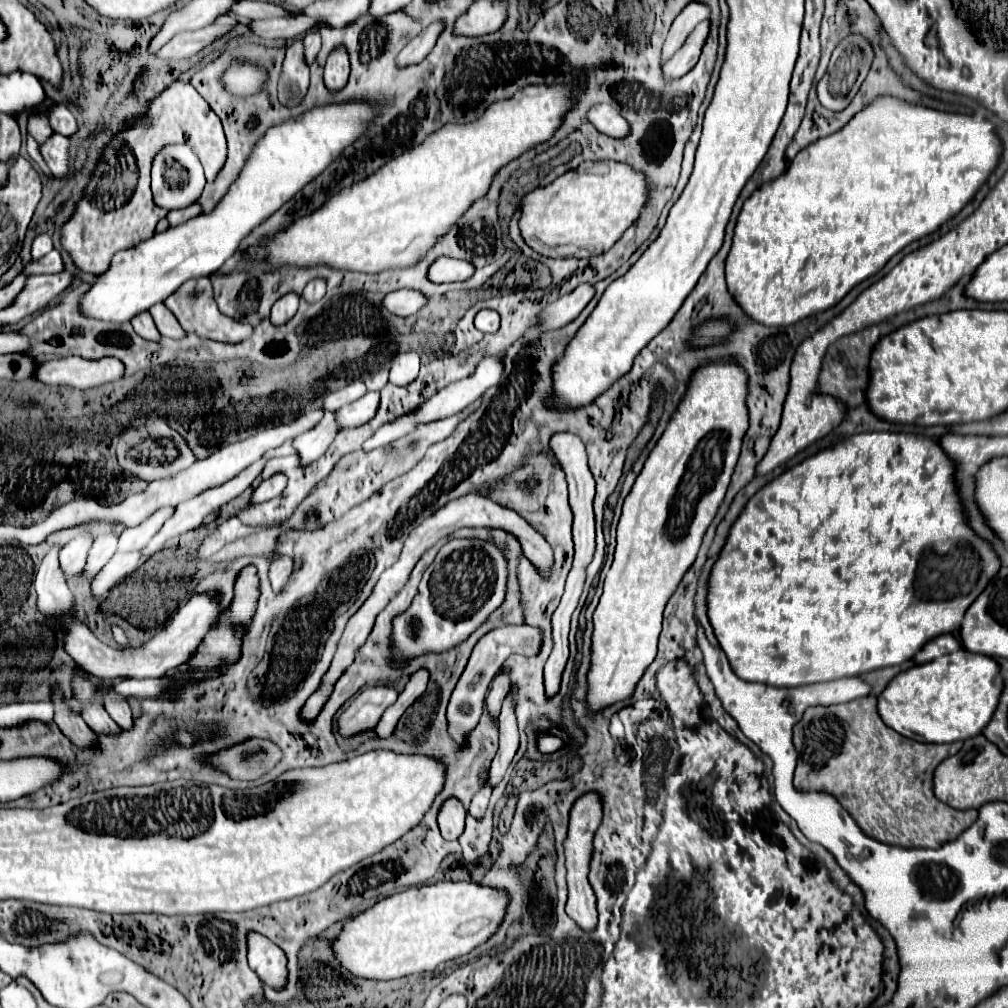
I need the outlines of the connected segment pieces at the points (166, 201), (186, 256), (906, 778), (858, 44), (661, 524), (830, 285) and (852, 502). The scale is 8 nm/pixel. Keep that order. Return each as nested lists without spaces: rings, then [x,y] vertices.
[[[169,145],[165,147],[153,161],[153,199],[159,207],[171,211],[171,209],[181,209],[185,205],[193,205],[205,187],[205,175],[199,159],[187,145]]]
[[[363,101],[315,107],[297,119],[271,127],[255,145],[239,179],[213,209],[213,213],[189,219],[183,225],[155,233],[133,249],[119,251],[107,273],[99,275],[89,293],[81,299],[87,317],[103,321],[129,321],[151,305],[165,301],[179,285],[189,279],[215,273],[239,247],[253,227],[275,213],[285,201],[315,179],[347,145],[359,139],[377,107]]]
[[[861,697],[861,699],[849,701],[849,703],[829,705],[829,707],[809,707],[809,709],[805,711],[803,719],[793,727],[793,745],[795,745],[797,753],[799,753],[799,761],[797,761],[797,769],[795,769],[795,787],[797,787],[799,791],[823,791],[823,793],[833,795],[833,797],[843,805],[843,809],[847,809],[847,813],[849,813],[851,817],[855,817],[855,823],[859,825],[859,829],[861,829],[863,833],[867,833],[871,839],[877,839],[877,841],[881,841],[881,843],[885,843],[885,845],[899,845],[899,847],[907,847],[907,849],[909,849],[909,847],[933,847],[933,849],[937,849],[937,847],[941,847],[941,845],[957,839],[969,825],[975,823],[975,819],[977,819],[977,809],[957,811],[957,809],[941,803],[941,801],[933,795],[933,771],[935,771],[935,767],[937,767],[943,759],[947,759],[949,755],[955,755],[955,753],[961,749],[963,741],[955,741],[955,743],[947,743],[947,745],[933,745],[933,743],[919,743],[919,741],[907,739],[907,737],[899,735],[897,731],[889,729],[889,727],[881,721],[881,717],[877,715],[875,705],[877,705],[877,699],[875,699],[875,697]]]
[[[861,35],[845,37],[845,41],[841,41],[841,45],[835,47],[833,57],[829,61],[829,67],[827,67],[827,73],[817,83],[817,97],[819,97],[821,105],[831,109],[831,111],[845,109],[853,101],[855,93],[859,91],[863,79],[867,77],[871,61],[873,61],[873,49],[871,49],[871,45]]]
[[[733,357],[715,361],[713,365],[701,365],[689,379],[685,397],[671,415],[663,435],[651,449],[633,489],[625,497],[623,513],[617,525],[615,561],[605,575],[603,595],[593,613],[593,637],[591,637],[591,667],[587,671],[587,711],[597,715],[617,701],[631,699],[637,681],[657,655],[657,639],[661,633],[663,609],[677,589],[683,573],[697,557],[701,539],[711,525],[725,491],[729,487],[737,457],[741,453],[741,439],[749,429],[749,413],[745,409],[745,397],[749,395],[749,381],[745,369],[737,365]]]
[[[877,97],[869,107],[865,107],[861,113],[857,113],[843,129],[837,133],[823,137],[815,141],[813,145],[805,147],[801,153],[795,155],[795,159],[789,163],[785,173],[781,177],[775,177],[773,181],[767,181],[757,189],[745,203],[737,217],[735,235],[731,251],[725,259],[725,279],[727,289],[735,303],[757,323],[771,325],[771,327],[787,327],[793,325],[809,315],[821,313],[825,309],[831,309],[837,305],[855,285],[865,281],[867,277],[879,273],[885,263],[899,253],[905,245],[909,245],[915,239],[921,239],[923,235],[935,231],[941,223],[951,219],[955,213],[959,213],[965,203],[977,193],[977,189],[985,183],[985,179],[991,175],[991,171],[997,167],[997,161],[1001,157],[1001,141],[993,133],[991,123],[979,121],[971,115],[959,115],[959,113],[943,113],[929,107],[917,107],[911,103],[905,103],[895,97]]]
[[[861,433],[847,437],[835,447],[809,455],[795,467],[769,481],[747,501],[731,525],[719,559],[711,569],[707,587],[707,617],[723,653],[731,663],[733,673],[743,681],[757,681],[773,687],[811,685],[841,677],[855,677],[873,669],[909,661],[929,639],[961,627],[965,609],[995,577],[999,567],[1001,563],[997,561],[993,547],[967,527],[953,485],[953,461],[945,457],[935,439],[909,433]]]

